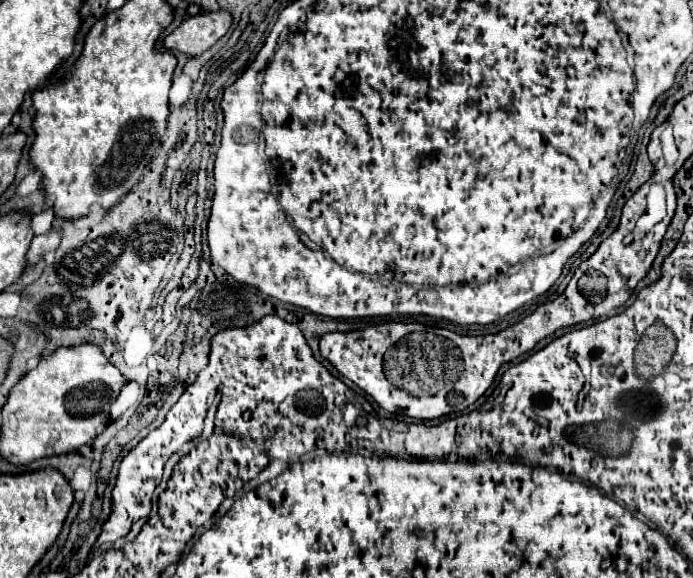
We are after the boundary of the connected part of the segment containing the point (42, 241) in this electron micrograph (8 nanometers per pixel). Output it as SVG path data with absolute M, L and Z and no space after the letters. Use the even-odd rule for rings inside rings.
M51 228L49 232L35 236L31 242L31 248L27 252L27 260L31 264L39 262L47 252L53 252L61 244L61 236L63 236L63 230L59 230L59 228Z

